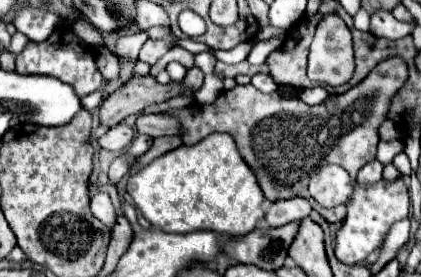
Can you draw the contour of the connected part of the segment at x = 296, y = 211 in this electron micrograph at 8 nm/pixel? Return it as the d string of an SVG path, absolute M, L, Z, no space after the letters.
M294 197L294 199L284 199L284 201L274 201L268 211L266 211L266 223L270 227L282 227L292 221L302 221L304 217L310 215L310 203L306 199Z

